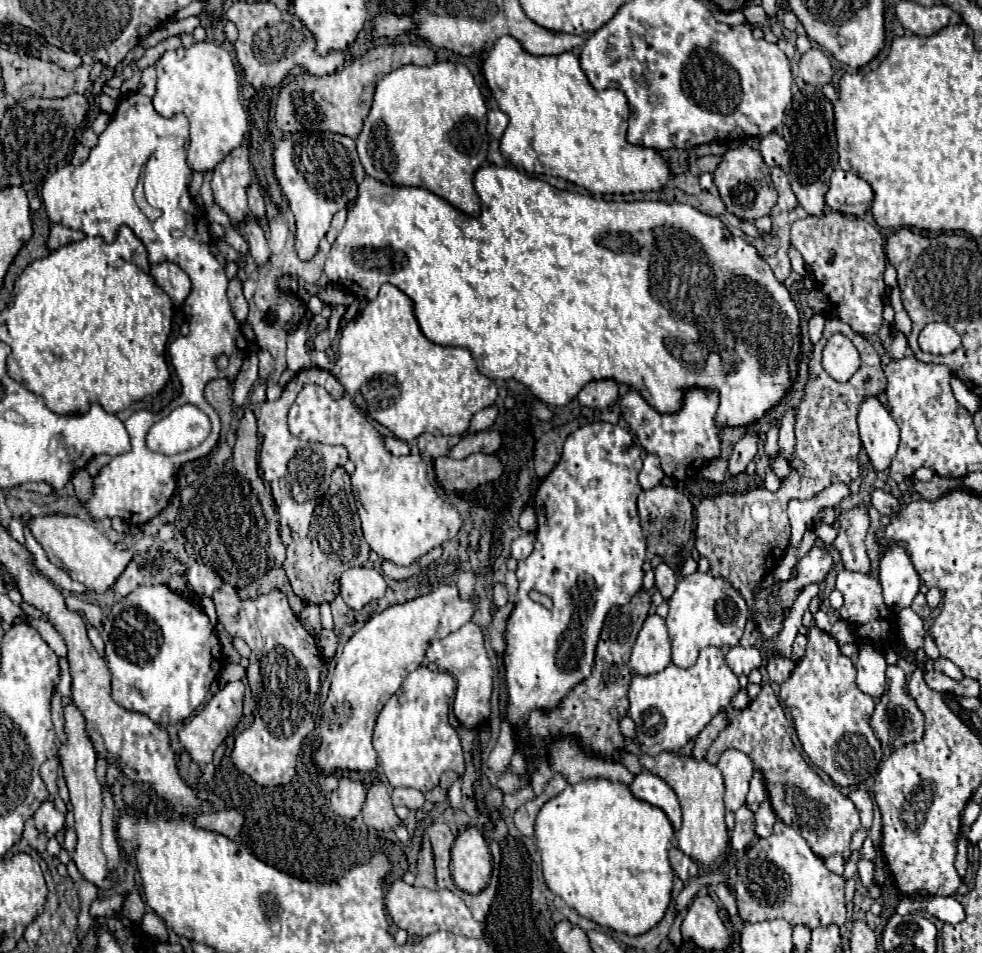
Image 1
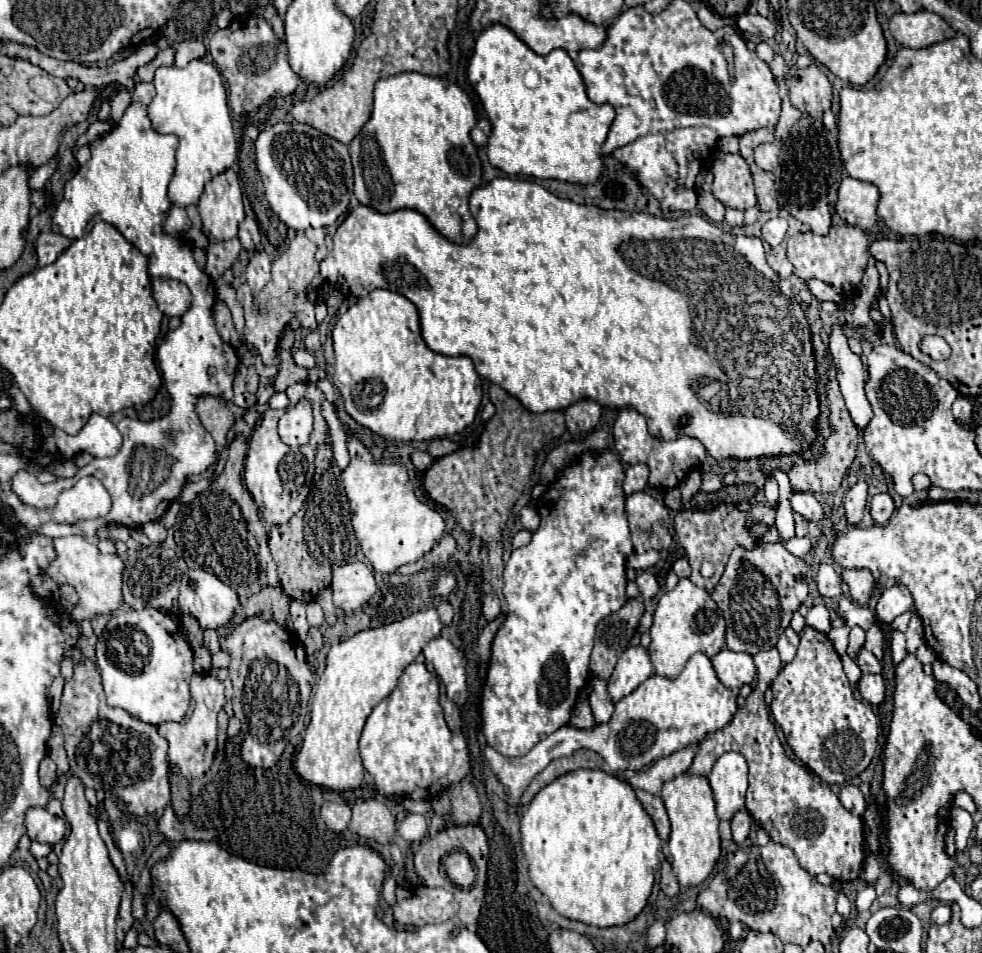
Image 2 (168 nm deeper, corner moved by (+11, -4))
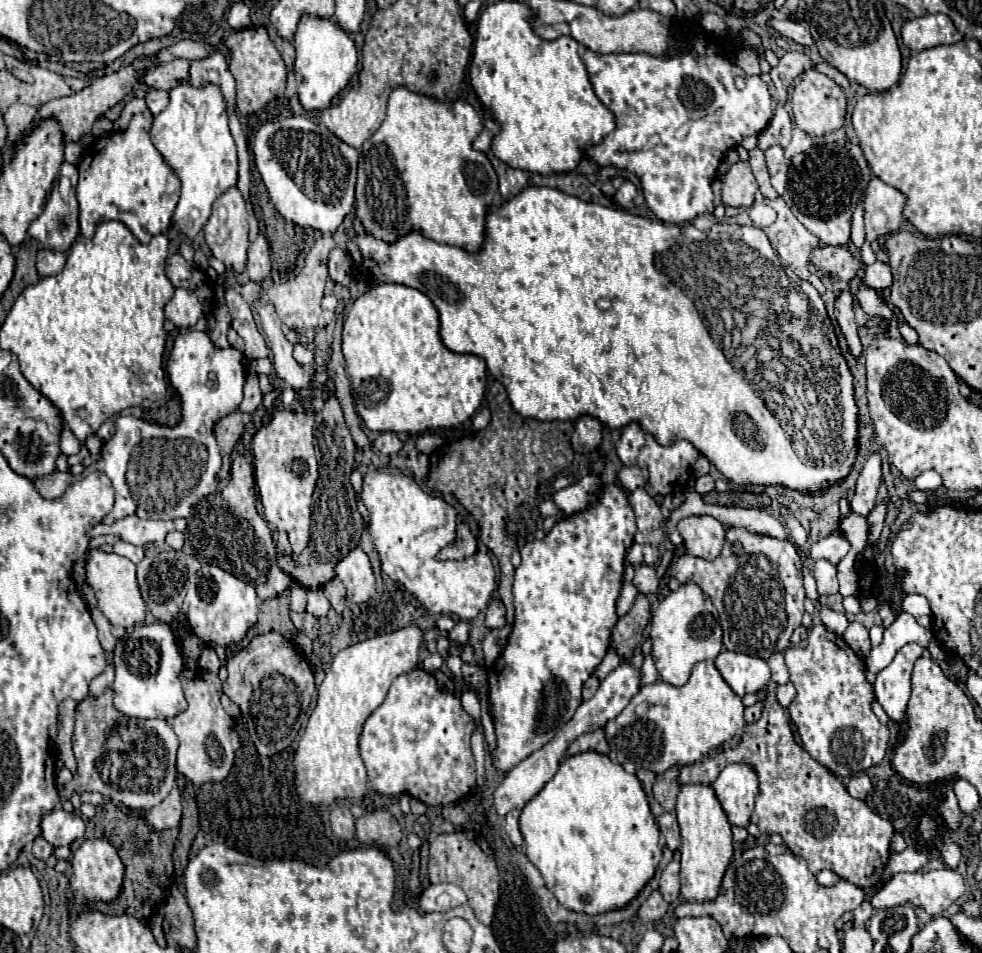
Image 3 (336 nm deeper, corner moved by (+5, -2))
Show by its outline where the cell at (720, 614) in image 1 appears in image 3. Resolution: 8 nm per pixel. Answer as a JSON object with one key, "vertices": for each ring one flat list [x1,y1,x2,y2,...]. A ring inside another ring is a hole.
{"vertices":[[695,583,681,585,677,591,669,593,659,603,651,619,649,637,653,643,651,655,661,681,669,685,685,685,695,663,715,659,719,655,723,643,721,643,721,623,717,617,719,615,711,599,707,599,707,595,703,595,703,591,699,591]]}

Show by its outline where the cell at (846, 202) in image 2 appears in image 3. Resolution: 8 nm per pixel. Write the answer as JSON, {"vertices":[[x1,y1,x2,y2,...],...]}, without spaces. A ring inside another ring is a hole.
{"vertices":[[873,177,867,187,865,199,867,241,873,241,875,237,885,237,889,233,897,233,905,221,905,203,907,197,899,189,883,183,879,177]]}

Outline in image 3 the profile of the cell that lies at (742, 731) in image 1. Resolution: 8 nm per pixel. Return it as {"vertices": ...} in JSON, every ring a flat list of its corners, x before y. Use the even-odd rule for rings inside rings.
{"vertices":[[771,655,767,665,771,667,771,681,767,685,767,699,761,719,745,727,739,747,721,751,705,763,683,767,677,775,677,783,713,785,725,765,747,763,755,769,759,781,759,793,751,816,759,831,767,835,779,833,787,847,807,861,811,873,831,869,841,879,861,889,869,889,883,877,883,869,891,855,891,839,895,829,891,823,873,813,865,801,853,799,845,785,827,767,817,763,801,745,797,745,789,725,789,715,775,697,777,687,789,681,783,655]]}

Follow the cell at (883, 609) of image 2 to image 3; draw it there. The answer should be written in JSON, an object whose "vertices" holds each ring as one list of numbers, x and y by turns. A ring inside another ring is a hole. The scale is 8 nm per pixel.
{"vertices":[[907,595,905,601,903,601,903,611,913,615,915,621,919,625,923,625,925,629,931,629,933,613,931,613,931,607,929,607,929,603,923,595]]}

